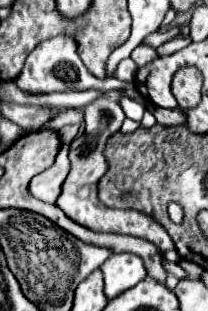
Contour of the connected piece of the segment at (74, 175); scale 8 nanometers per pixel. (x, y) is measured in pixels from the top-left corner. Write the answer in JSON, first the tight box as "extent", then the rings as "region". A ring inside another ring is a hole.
{"extent":[57,91,171,251],"region":[[[109,91],[105,97],[97,99],[97,101],[91,102],[85,107],[84,110],[84,131],[85,143],[77,149],[73,149],[69,153],[69,159],[71,159],[71,171],[63,183],[63,191],[57,199],[57,205],[59,209],[69,217],[73,219],[75,223],[91,229],[91,231],[103,231],[103,233],[121,233],[121,235],[133,235],[133,237],[141,237],[141,239],[147,239],[151,243],[155,243],[161,251],[169,251],[171,249],[171,237],[169,233],[149,215],[141,213],[141,211],[135,211],[135,209],[111,209],[111,207],[105,207],[99,199],[97,199],[97,189],[95,189],[95,179],[101,179],[103,173],[107,171],[107,161],[103,157],[103,149],[105,149],[107,140],[114,133],[117,133],[121,128],[121,123],[125,121],[126,117],[121,109],[117,99],[121,97],[119,91]],[[97,110],[101,111],[101,127],[97,126],[96,113]],[[106,113],[114,114],[113,125],[109,127],[109,123],[106,121]]]}

